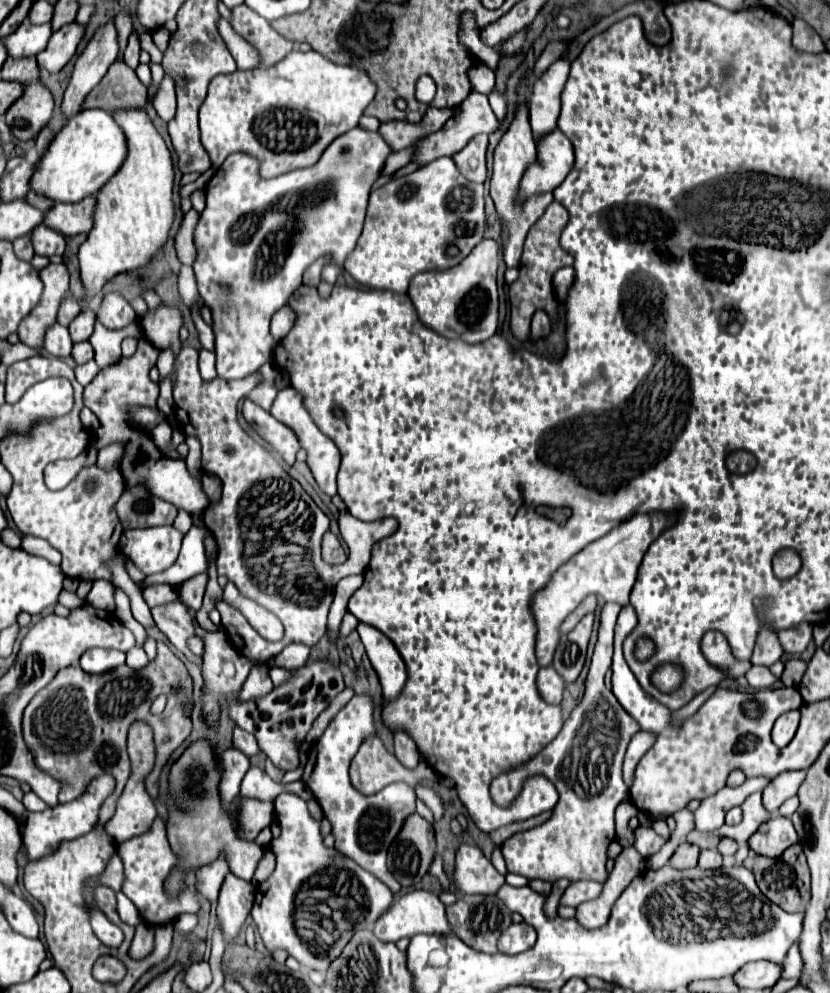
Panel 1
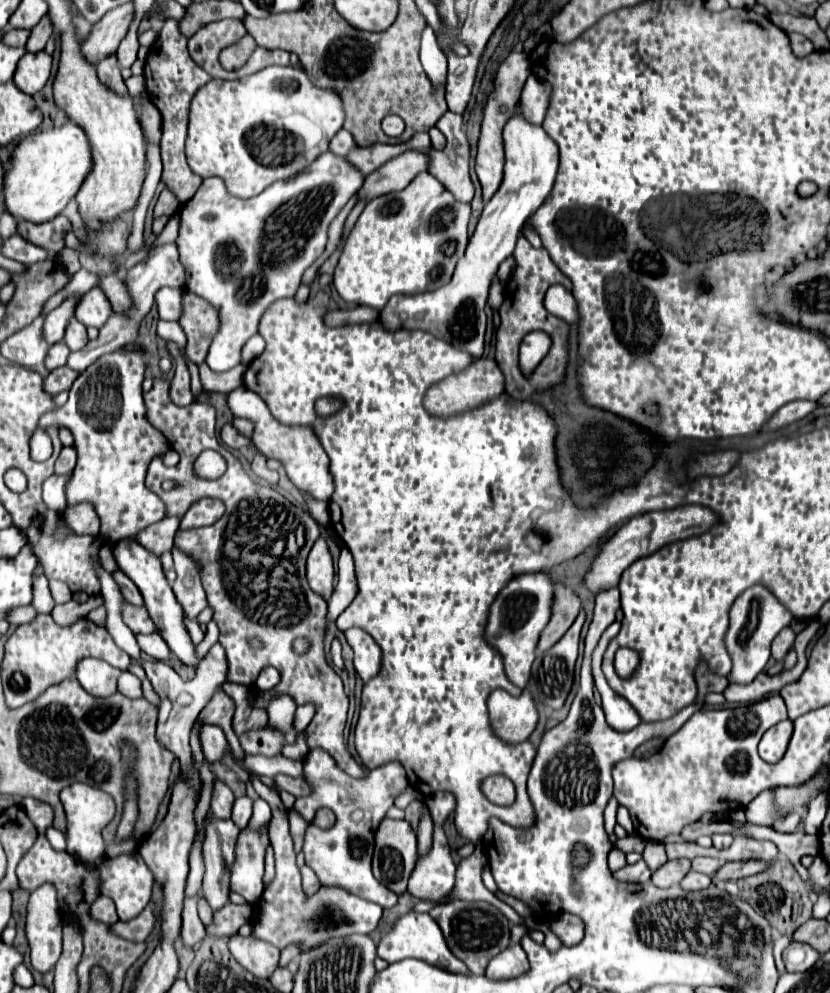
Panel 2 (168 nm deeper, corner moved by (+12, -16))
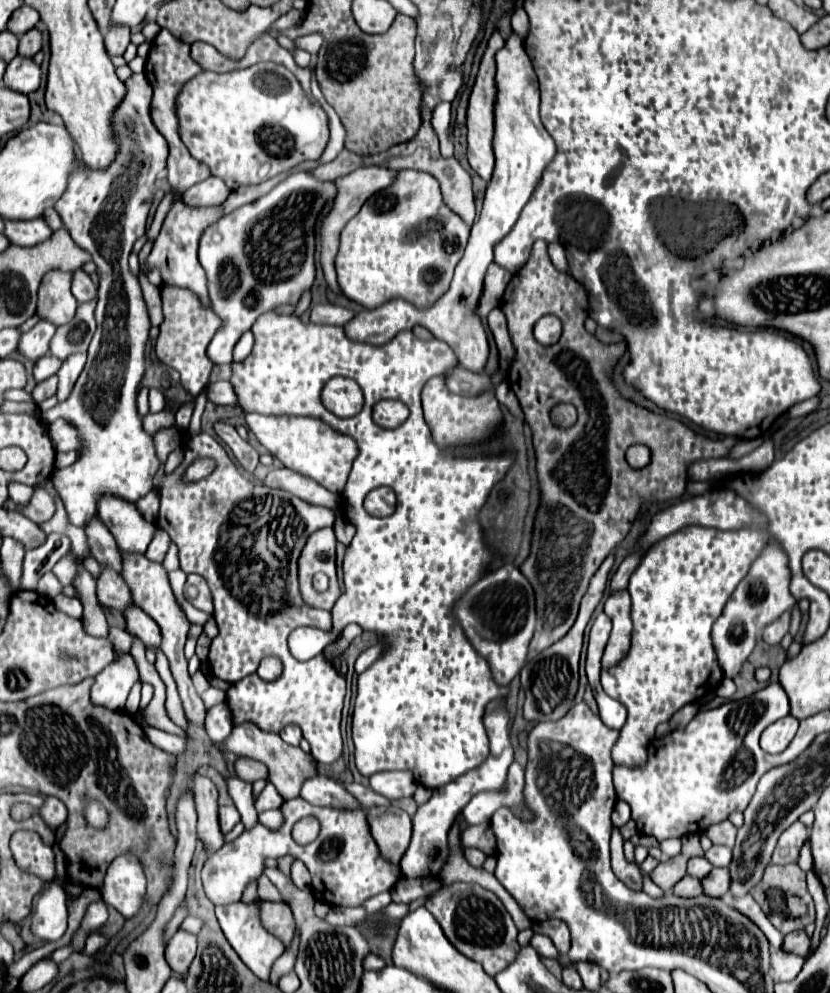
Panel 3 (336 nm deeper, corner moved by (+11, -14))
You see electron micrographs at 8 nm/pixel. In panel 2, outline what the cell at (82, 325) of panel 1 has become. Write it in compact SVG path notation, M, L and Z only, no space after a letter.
M64 342L54 344L54 346L50 346L50 350L48 350L48 356L46 356L46 360L44 360L44 366L52 372L52 370L56 370L56 368L60 368L60 366L66 364L68 354L70 354L70 350L68 350L68 346L66 346Z

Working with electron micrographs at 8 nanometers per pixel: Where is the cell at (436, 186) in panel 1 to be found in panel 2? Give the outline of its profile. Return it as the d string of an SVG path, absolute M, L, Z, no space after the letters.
M420 172L400 192L370 200L352 228L334 270L338 294L346 302L382 310L394 294L420 294L430 290L434 270L434 288L448 284L468 244L468 218L470 206L460 204L430 172Z

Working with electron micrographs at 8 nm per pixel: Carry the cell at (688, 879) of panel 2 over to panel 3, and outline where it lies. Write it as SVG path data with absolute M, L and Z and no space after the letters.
M683 876L677 884L675 884L675 888L673 888L673 892L677 894L677 896L683 896L683 898L693 898L693 896L699 896L703 890L701 890L701 880L699 878L693 878L693 876Z

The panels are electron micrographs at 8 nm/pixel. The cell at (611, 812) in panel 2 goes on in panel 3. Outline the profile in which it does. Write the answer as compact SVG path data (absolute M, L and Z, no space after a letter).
M613 828L611 832L611 868L619 880L623 880L629 888L641 890L641 872L637 864L631 864L623 856L623 836L619 828Z

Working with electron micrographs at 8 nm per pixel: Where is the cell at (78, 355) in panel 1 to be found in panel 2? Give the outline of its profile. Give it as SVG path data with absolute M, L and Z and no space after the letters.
M68 366L56 368L44 378L44 392L50 394L50 396L54 396L58 392L64 392L64 390L68 390L72 386L76 376L78 376L78 372L72 372Z

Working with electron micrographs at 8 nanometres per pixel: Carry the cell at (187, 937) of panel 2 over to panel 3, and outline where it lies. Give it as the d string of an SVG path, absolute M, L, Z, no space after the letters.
M177 930L165 948L165 958L175 972L183 974L189 970L195 950L197 950L197 934L191 934L187 930Z

